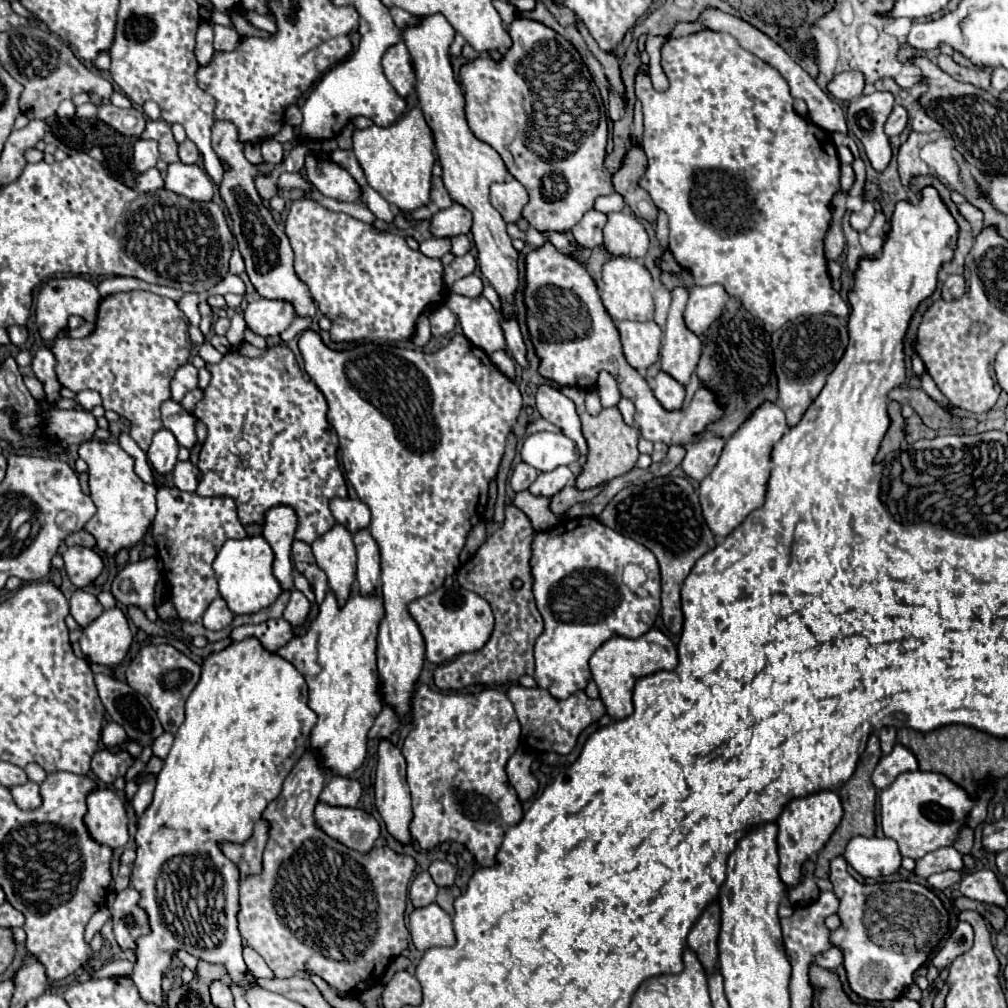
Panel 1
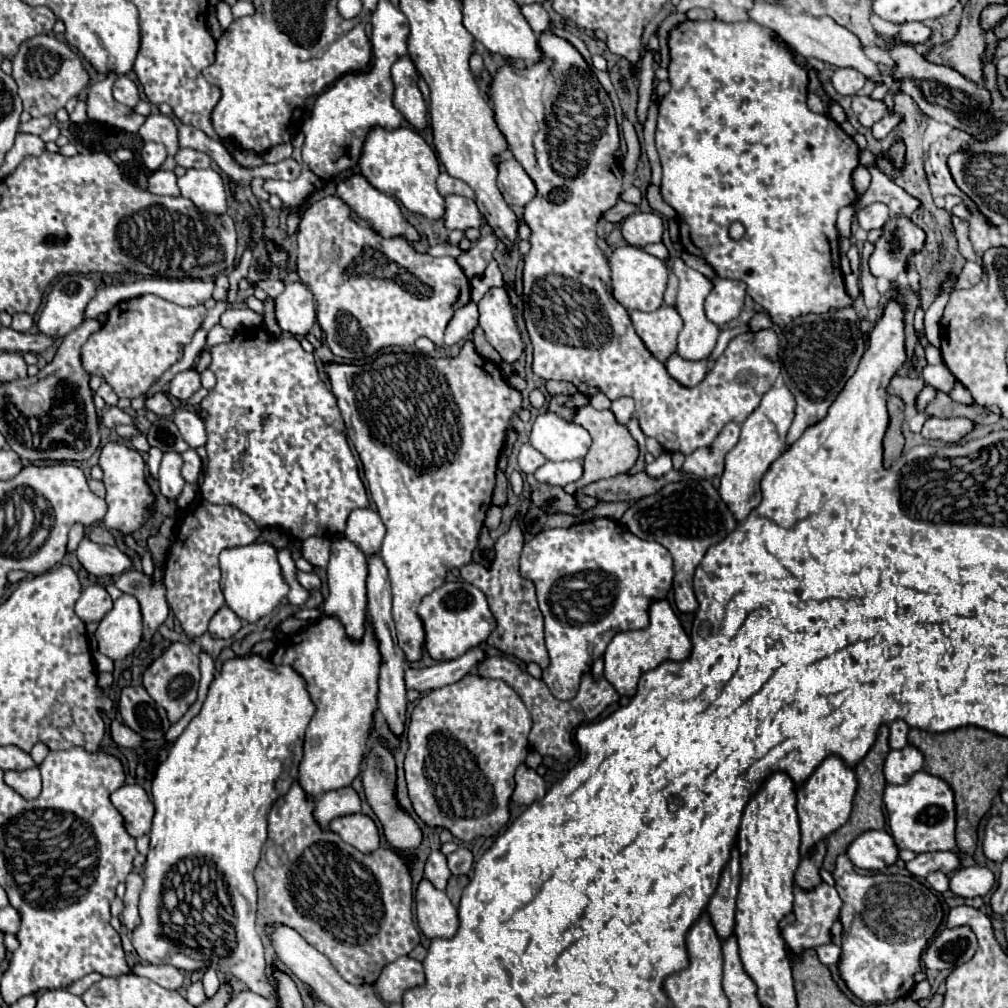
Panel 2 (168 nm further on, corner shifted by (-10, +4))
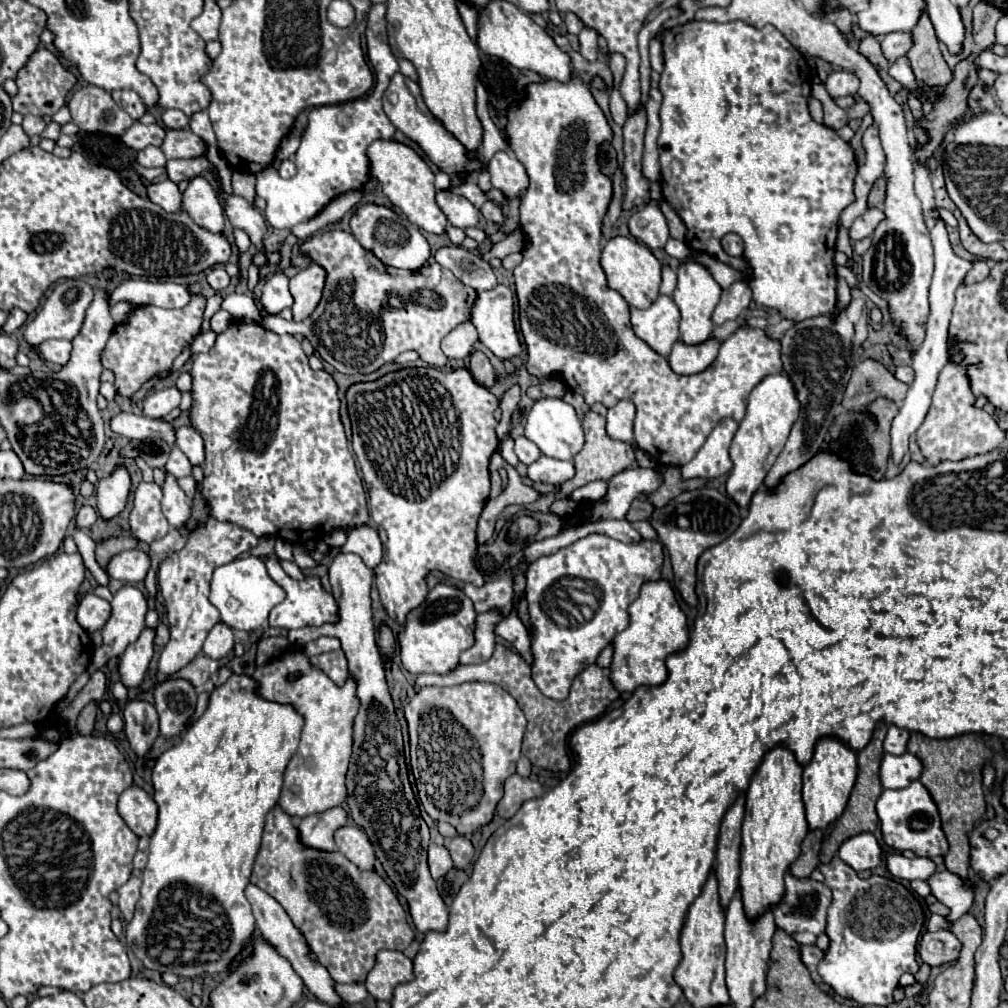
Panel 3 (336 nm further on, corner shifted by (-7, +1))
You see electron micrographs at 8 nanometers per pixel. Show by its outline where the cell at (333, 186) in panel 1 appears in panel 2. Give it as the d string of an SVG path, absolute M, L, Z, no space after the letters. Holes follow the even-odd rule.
M356 173L338 183L336 195L350 205L358 217L370 221L372 229L384 237L406 237L410 243L418 239L416 229L404 221L398 203L390 195L372 187L364 175Z

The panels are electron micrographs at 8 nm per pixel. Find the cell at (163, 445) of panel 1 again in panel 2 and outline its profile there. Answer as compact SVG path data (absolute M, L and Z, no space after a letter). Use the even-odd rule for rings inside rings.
M168 451L162 457L160 463L160 473L158 473L158 483L160 483L160 491L168 497L168 499L178 499L178 495L182 493L184 487L184 479L180 475L182 469L182 457L176 451Z

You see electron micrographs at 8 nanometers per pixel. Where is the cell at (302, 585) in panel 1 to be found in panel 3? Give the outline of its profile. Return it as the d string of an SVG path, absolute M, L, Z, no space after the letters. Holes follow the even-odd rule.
M277 538L275 540L275 554L283 560L293 560L293 554L291 554L291 544L283 538Z

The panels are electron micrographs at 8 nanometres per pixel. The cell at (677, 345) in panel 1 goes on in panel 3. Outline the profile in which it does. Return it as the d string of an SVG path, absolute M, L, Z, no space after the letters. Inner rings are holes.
M693 256L683 258L677 270L677 286L673 292L673 302L681 310L681 340L687 340L687 344L701 344L703 340L707 340L707 336L711 336L713 332L711 314L719 298L721 298L721 286L715 282L707 266L697 262Z

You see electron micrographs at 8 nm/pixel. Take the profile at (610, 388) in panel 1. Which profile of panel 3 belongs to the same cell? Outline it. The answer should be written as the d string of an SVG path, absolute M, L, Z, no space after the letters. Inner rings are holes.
M621 400L607 412L607 434L621 442L633 440L633 420L635 420L635 406L631 400Z

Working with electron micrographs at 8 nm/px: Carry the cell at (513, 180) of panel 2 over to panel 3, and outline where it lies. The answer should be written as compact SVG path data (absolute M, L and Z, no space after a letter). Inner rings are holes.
M509 150L497 152L489 160L487 170L491 174L493 188L499 188L501 192L505 192L505 196L509 200L519 196L529 184L529 178L527 178L527 172L525 172L523 164Z

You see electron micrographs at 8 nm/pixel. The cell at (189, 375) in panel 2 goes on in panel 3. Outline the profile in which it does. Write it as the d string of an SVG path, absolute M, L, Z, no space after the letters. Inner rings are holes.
M177 388L153 390L143 400L143 416L147 416L147 418L163 418L173 408L177 408L179 402L181 402L181 392Z

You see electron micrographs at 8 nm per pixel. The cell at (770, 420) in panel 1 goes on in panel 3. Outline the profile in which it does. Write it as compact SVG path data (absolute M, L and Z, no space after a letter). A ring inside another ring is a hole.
M785 372L781 374L771 374L765 376L749 394L749 404L747 404L747 416L739 424L739 430L733 438L731 444L731 460L733 460L733 470L727 480L727 494L739 504L739 506L749 506L753 492L757 492L763 486L763 476L767 476L771 464L783 450L789 430L799 418L801 404L797 400L797 392L793 382Z

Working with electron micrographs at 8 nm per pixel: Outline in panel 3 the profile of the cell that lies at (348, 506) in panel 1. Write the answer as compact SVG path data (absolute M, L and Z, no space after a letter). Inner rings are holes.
M371 526L353 528L349 532L349 538L347 538L345 546L341 546L339 552L353 552L353 554L361 556L361 560L369 568L379 566L381 564L381 556L383 556L383 548L381 548L379 534Z

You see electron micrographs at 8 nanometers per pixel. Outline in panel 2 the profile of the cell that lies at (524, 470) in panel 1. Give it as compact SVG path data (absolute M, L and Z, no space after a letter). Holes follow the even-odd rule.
M526 443L518 453L518 463L520 463L520 469L528 475L528 473L534 473L538 467L542 467L546 463L546 457Z

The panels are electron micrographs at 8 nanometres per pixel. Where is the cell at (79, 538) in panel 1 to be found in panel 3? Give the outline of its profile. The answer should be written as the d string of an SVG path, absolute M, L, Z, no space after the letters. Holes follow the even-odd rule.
M127 536L127 538L109 538L101 544L97 544L97 550L95 550L95 558L97 558L97 564L107 570L107 564L111 562L111 558L123 550L133 550L137 548L139 540L133 538L133 536Z

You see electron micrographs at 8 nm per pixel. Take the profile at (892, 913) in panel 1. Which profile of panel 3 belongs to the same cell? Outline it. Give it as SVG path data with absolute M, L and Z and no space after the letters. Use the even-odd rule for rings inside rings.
M833 856L829 864L819 866L825 876L825 884L833 890L833 902L827 912L827 936L829 948L825 950L823 960L817 964L817 974L825 984L829 984L839 996L851 998L861 1006L887 1006L893 1002L893 990L899 984L903 972L915 974L919 970L915 946L923 928L923 908L917 902L915 894L909 892L903 884L893 878L883 878L873 874L869 880L861 880L857 872L847 866L843 860Z

